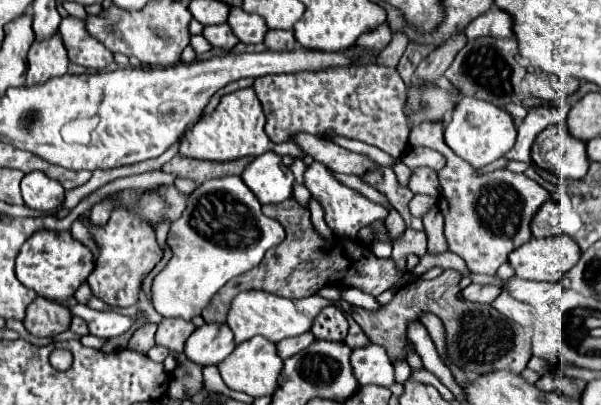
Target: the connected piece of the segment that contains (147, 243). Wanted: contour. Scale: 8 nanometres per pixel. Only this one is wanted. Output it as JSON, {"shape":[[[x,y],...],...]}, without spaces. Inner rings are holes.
{"shape":[[[124,189],[120,191],[122,205],[116,207],[108,219],[106,225],[90,225],[90,219],[82,219],[82,223],[88,227],[92,239],[96,241],[96,247],[100,251],[96,259],[96,267],[88,277],[88,285],[92,293],[102,299],[108,305],[114,307],[130,307],[138,303],[140,287],[144,277],[154,269],[154,265],[162,259],[162,249],[156,241],[156,233],[144,219],[140,219],[132,209],[136,207],[136,191]]]}

